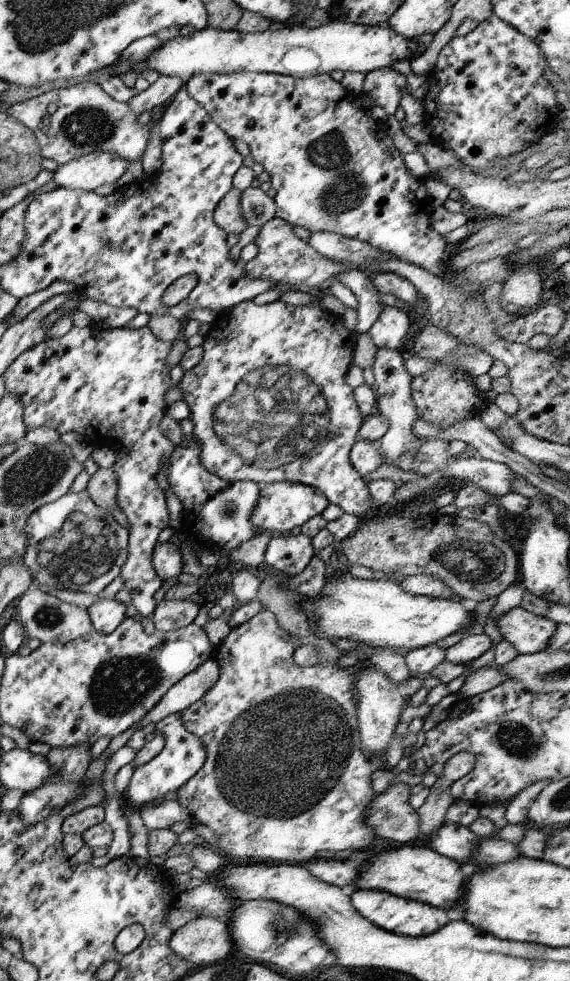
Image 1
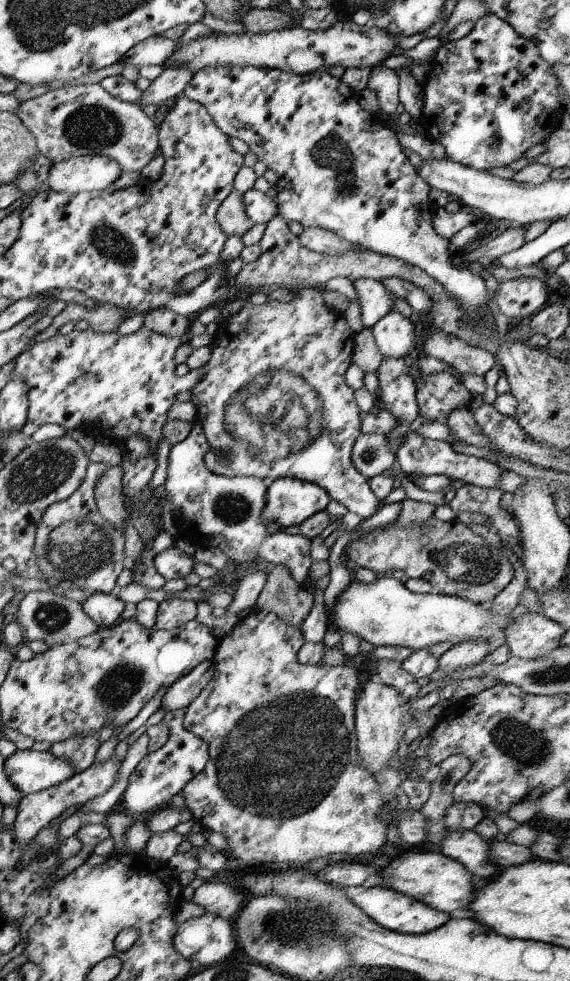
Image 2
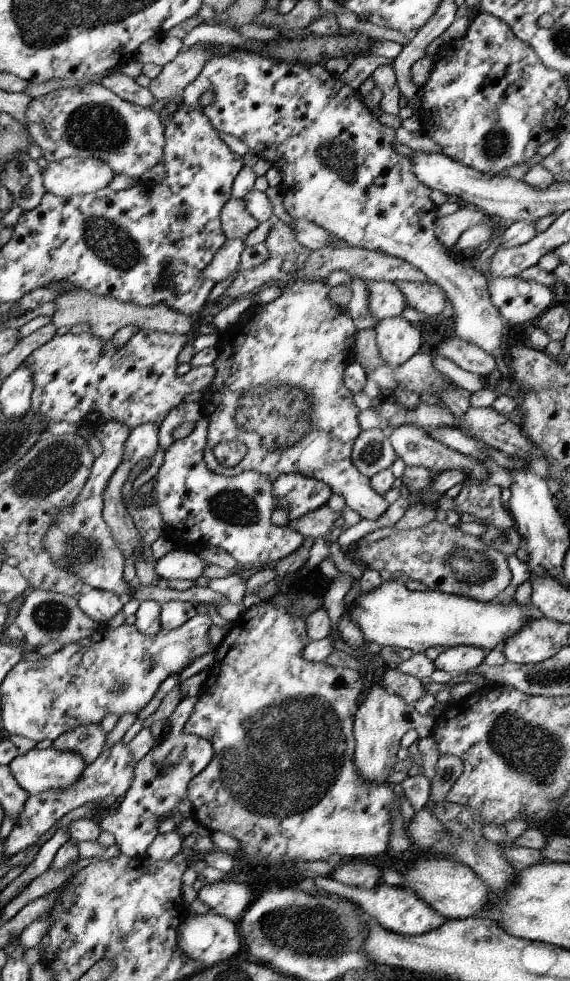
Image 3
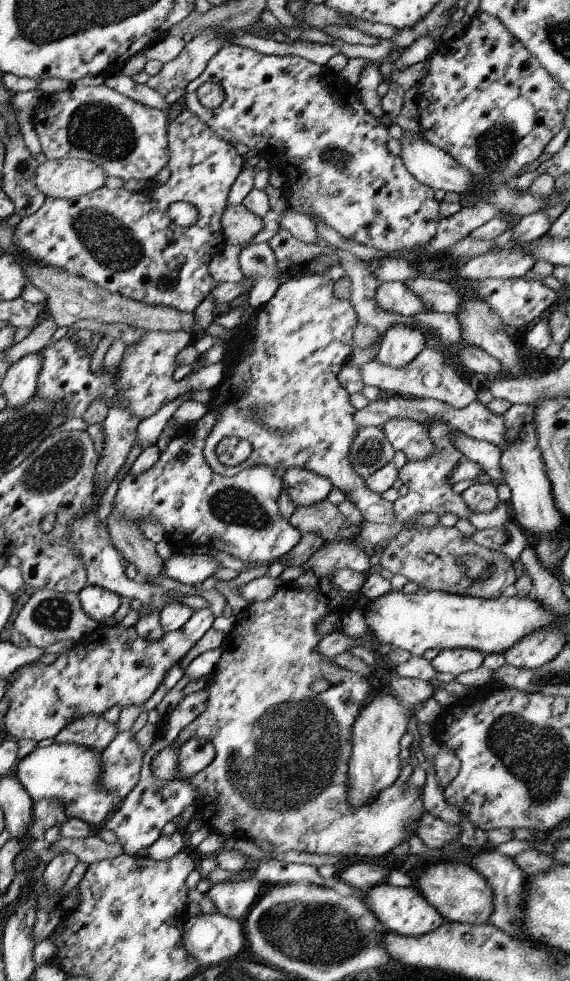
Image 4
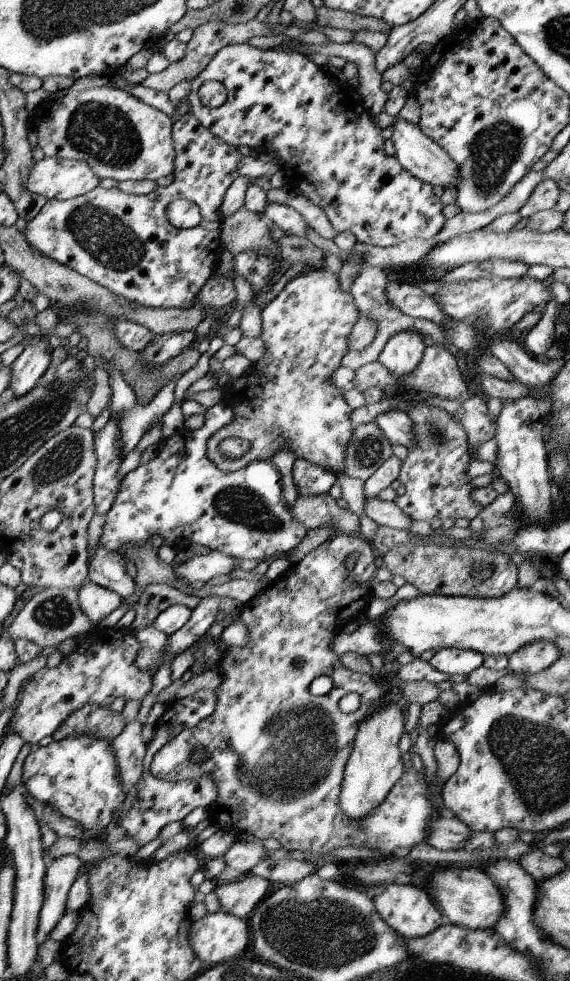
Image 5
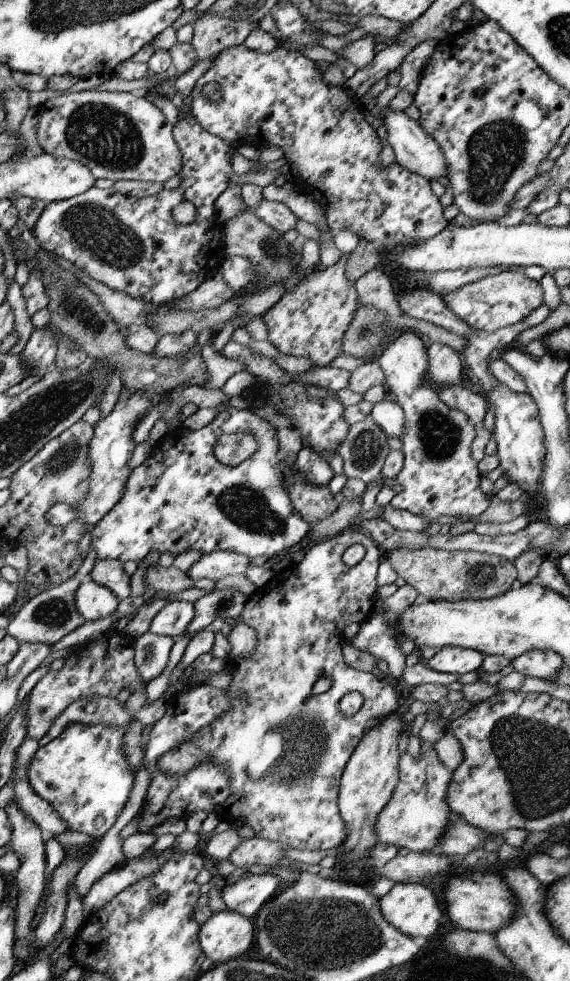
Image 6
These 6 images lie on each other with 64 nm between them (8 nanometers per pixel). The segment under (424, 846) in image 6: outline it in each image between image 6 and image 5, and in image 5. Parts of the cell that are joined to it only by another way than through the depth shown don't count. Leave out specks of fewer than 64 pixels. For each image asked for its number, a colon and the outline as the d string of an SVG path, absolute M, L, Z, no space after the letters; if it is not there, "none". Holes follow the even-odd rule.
5: M337 532L333 538L325 540L321 546L317 546L315 550L311 550L299 564L291 566L285 574L281 574L281 576L275 578L273 582L269 580L269 584L267 584L267 588L265 588L265 592L263 592L261 596L257 596L255 600L249 600L247 604L241 606L241 612L239 612L237 618L245 624L245 628L249 630L251 638L249 638L249 644L245 644L245 648L227 648L227 650L221 654L221 658L219 658L219 664L217 664L217 666L219 666L219 672L221 672L221 676L223 676L223 682L221 682L221 686L215 690L215 702L217 702L217 704L215 704L215 712L213 712L209 718L201 720L195 728L183 730L181 734L177 734L175 740L171 740L169 744L165 744L165 746L153 756L153 764L151 764L153 776L159 778L159 780L167 780L167 782L183 782L183 780L197 780L197 778L201 778L201 776L211 776L211 778L215 780L215 784L217 784L219 794L217 794L217 800L215 800L209 808L205 808L205 814L207 814L207 818L211 818L211 824L213 824L215 828L225 830L225 832L233 832L237 838L255 838L255 840L273 838L273 840L277 840L277 842L281 844L281 848L287 850L287 852L299 850L301 854L323 854L323 856L325 856L325 852L335 850L335 848L339 848L339 846L367 846L367 848L373 848L373 850L379 850L379 852L393 852L395 848L409 848L409 850L411 850L413 846L417 846L417 844L421 844L421 842L427 844L427 836L429 836L429 832L431 832L431 826L441 818L441 814L437 812L437 806L431 804L431 800L429 800L429 790L431 790L433 786L441 786L441 790L443 790L445 780L439 778L437 772L435 772L435 780L433 780L433 782L427 782L427 780L425 780L425 766L423 766L423 764L421 764L419 768L415 768L413 764L411 764L409 768L405 768L403 774L401 774L401 778L399 778L399 782L397 782L397 784L391 788L391 792L387 794L385 802L379 804L379 808L373 810L365 820L355 822L355 820L347 818L347 816L341 812L341 808L339 808L339 794L341 794L341 792L339 792L339 786L341 786L341 780L343 780L345 764L347 764L347 760L349 760L349 756L351 756L351 750L353 750L353 740L355 740L355 736L357 736L357 726L359 726L365 718L369 718L373 712L377 712L379 708L385 706L385 692L383 692L381 684L373 682L373 678L371 678L369 674L355 674L355 672L351 672L349 668L345 668L345 666L341 664L341 656L333 652L333 640L335 640L335 636L341 632L341 628L343 628L345 624L355 622L355 620L359 620L361 616L365 616L365 608L367 608L367 604L369 604L369 600L371 600L371 596L373 596L373 594L371 594L371 592L373 592L373 578L375 578L375 572L377 572L379 564L381 564L381 562L379 562L379 556L375 554L371 542L367 542L367 540L365 540L363 536L359 536L359 534ZM353 550L359 552L359 560L355 562L355 566L351 568L351 572L347 572L347 568L343 566L343 558L349 556L349 552L353 552ZM321 674L325 674L325 676L329 676L329 678L333 680L333 688L331 688L325 696L311 696L311 694L309 694L309 684L311 684L313 678L317 678L317 676L321 676ZM349 692L357 692L357 694L361 696L361 706L359 706L357 712L353 712L353 714L341 714L339 708L337 708L337 700L339 700L343 694L349 694Z

